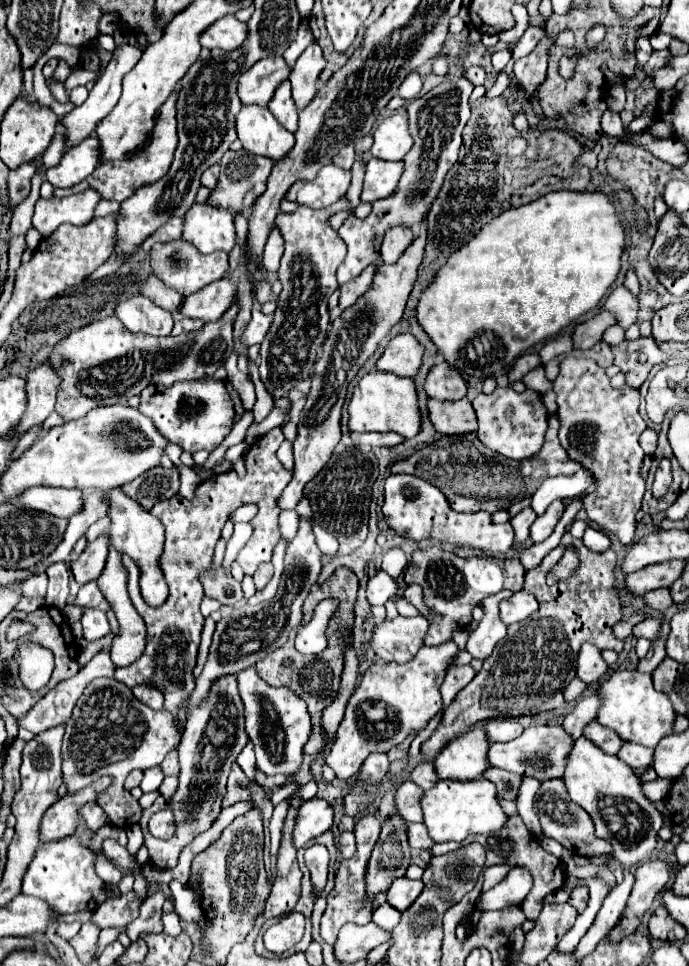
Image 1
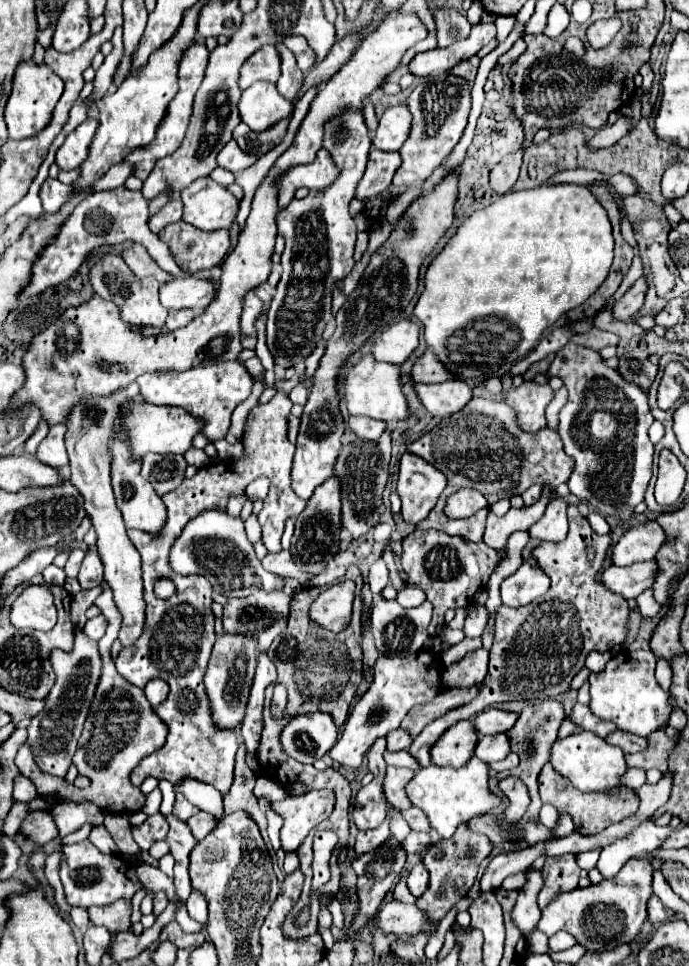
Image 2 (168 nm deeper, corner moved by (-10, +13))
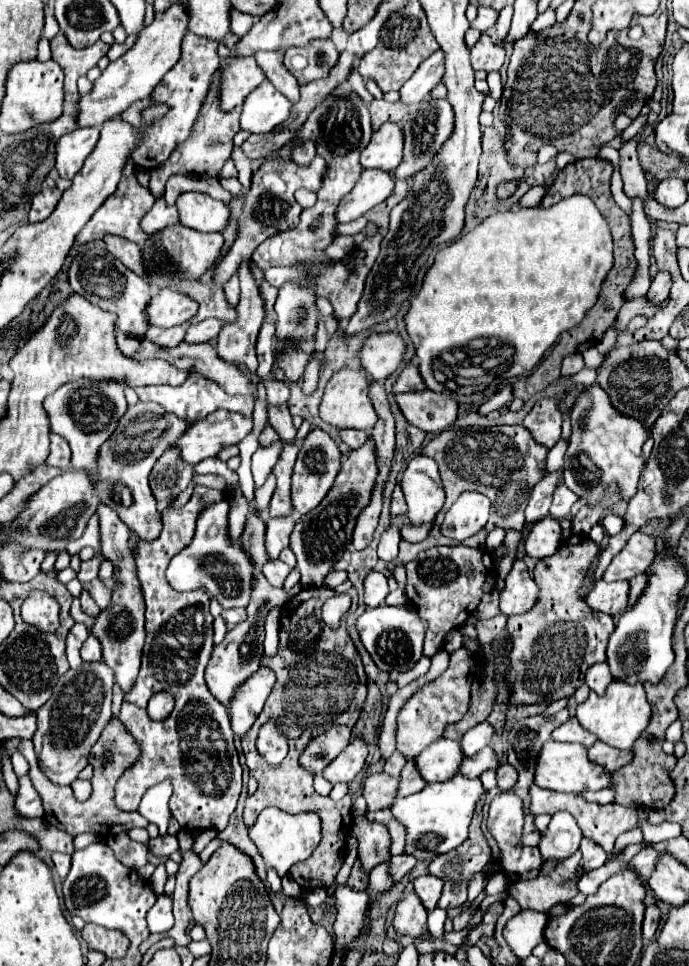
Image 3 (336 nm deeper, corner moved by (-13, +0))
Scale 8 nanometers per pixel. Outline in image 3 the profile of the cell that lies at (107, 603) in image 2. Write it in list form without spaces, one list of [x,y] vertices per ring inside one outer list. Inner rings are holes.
[[[96,578],[91,582],[83,584],[83,588],[88,590],[89,594],[94,598],[96,604],[101,608],[101,610],[104,610],[109,606],[112,590],[108,583]]]

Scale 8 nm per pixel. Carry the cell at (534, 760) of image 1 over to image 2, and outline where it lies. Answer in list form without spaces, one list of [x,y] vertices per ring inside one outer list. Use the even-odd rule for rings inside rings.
[[[504,733],[498,735],[484,735],[478,739],[474,747],[474,755],[484,763],[494,763],[504,759],[510,753],[510,741]]]

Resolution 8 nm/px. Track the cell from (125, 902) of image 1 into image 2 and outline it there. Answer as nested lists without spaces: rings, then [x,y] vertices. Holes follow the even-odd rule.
[[[120,899],[108,907],[90,907],[88,915],[90,915],[92,925],[104,925],[110,933],[118,933],[118,931],[130,929],[132,925],[130,911],[132,911],[130,901]]]

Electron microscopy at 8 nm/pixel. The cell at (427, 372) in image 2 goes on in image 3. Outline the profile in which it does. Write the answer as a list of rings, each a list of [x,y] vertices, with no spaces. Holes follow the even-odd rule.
[[[415,362],[407,364],[405,370],[401,372],[401,376],[397,378],[395,386],[393,386],[395,394],[401,394],[401,392],[421,392],[421,390],[427,390],[425,386],[425,380],[421,378],[421,372],[419,372],[419,366]]]

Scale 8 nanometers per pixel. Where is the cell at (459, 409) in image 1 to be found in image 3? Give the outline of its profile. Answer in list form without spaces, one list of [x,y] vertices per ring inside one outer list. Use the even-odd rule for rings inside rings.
[[[409,392],[397,394],[397,404],[409,424],[423,428],[423,432],[441,432],[457,420],[457,400],[437,392]]]

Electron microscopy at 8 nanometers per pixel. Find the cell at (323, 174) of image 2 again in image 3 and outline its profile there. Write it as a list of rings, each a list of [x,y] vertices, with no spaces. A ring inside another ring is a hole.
[[[315,156],[315,160],[307,168],[299,168],[293,162],[283,162],[283,160],[269,160],[261,164],[253,172],[251,188],[245,196],[235,196],[233,202],[229,202],[229,208],[233,208],[233,218],[239,224],[239,234],[233,244],[233,248],[219,260],[215,266],[215,284],[225,284],[225,280],[239,268],[243,260],[251,258],[251,252],[269,236],[283,232],[285,228],[293,228],[293,220],[299,216],[295,214],[295,190],[297,188],[307,188],[317,192],[321,188],[321,182],[325,178],[325,160],[321,156]]]

